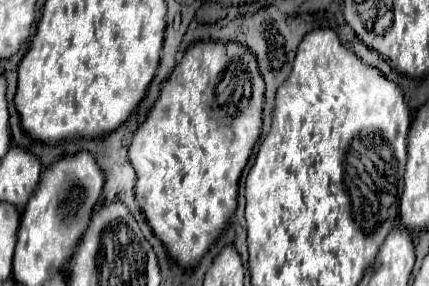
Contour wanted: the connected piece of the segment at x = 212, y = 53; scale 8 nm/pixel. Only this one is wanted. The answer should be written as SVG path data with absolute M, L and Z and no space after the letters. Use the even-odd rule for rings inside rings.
M197 41L191 47L187 47L183 59L175 65L175 71L163 81L159 99L155 101L153 109L147 115L147 121L143 121L139 125L139 129L135 131L133 139L131 139L131 147L129 147L129 161L133 165L133 169L137 171L137 185L135 185L135 193L137 193L137 203L143 209L153 233L159 237L159 241L167 247L171 259L175 259L179 265L183 267L195 267L199 263L199 259L203 257L203 253L209 249L209 245L219 237L219 233L223 231L223 227L227 225L229 217L233 215L235 207L237 207L237 189L239 189L239 177L251 157L253 145L259 139L261 133L261 123L263 123L263 93L265 93L265 83L263 77L259 75L259 67L255 63L255 55L251 55L251 51L247 51L247 47L243 47L241 43L223 43L223 41Z

